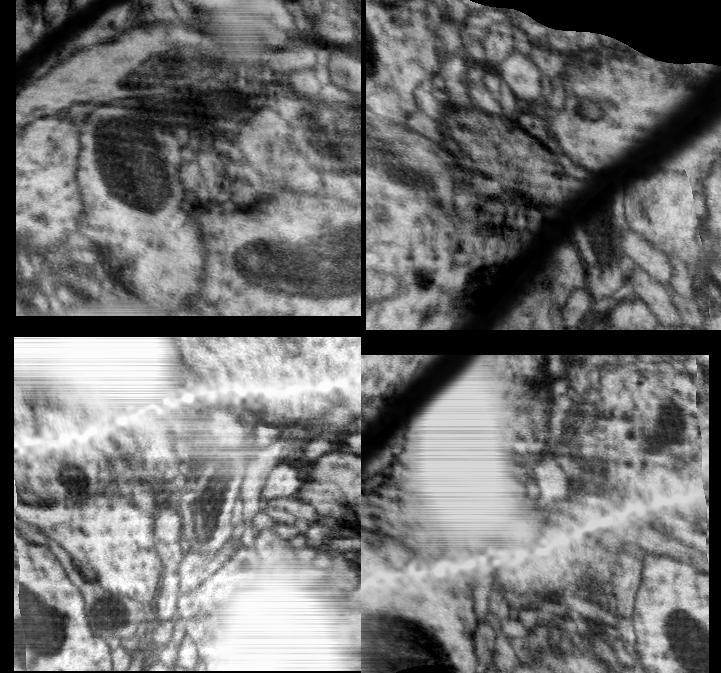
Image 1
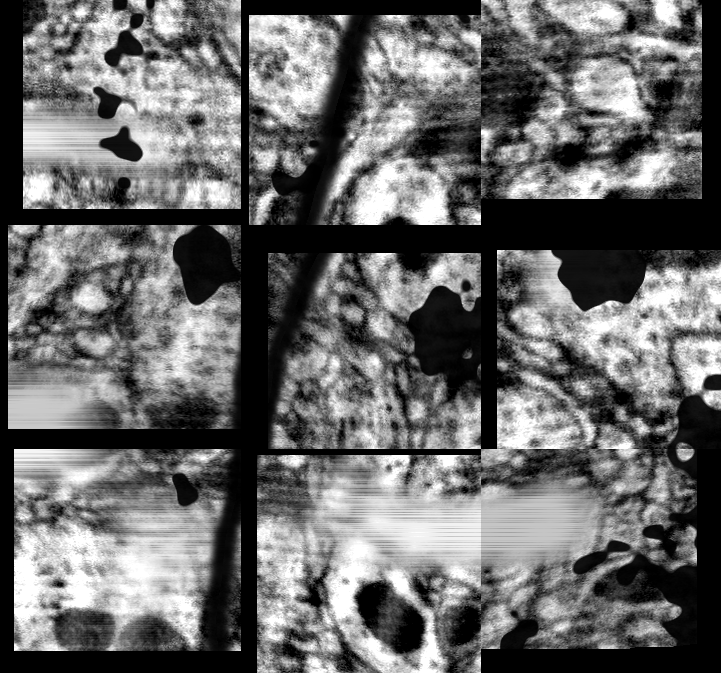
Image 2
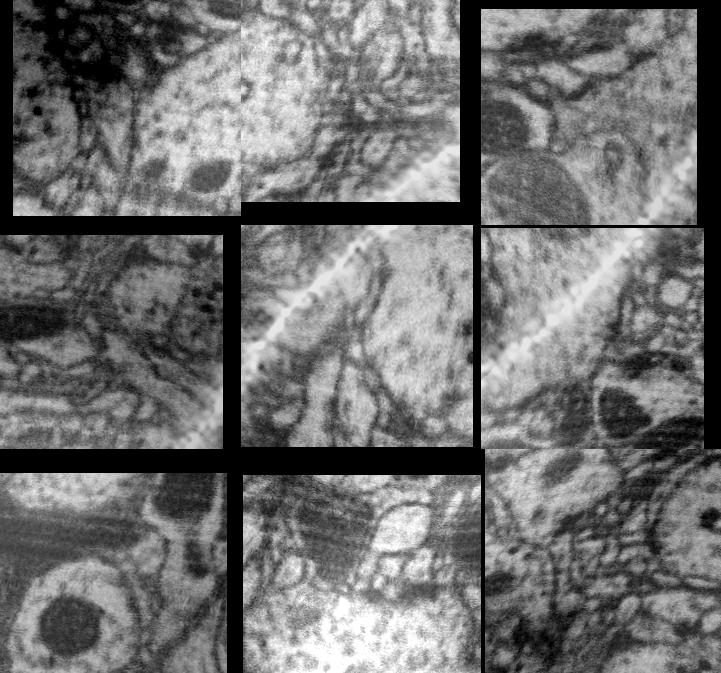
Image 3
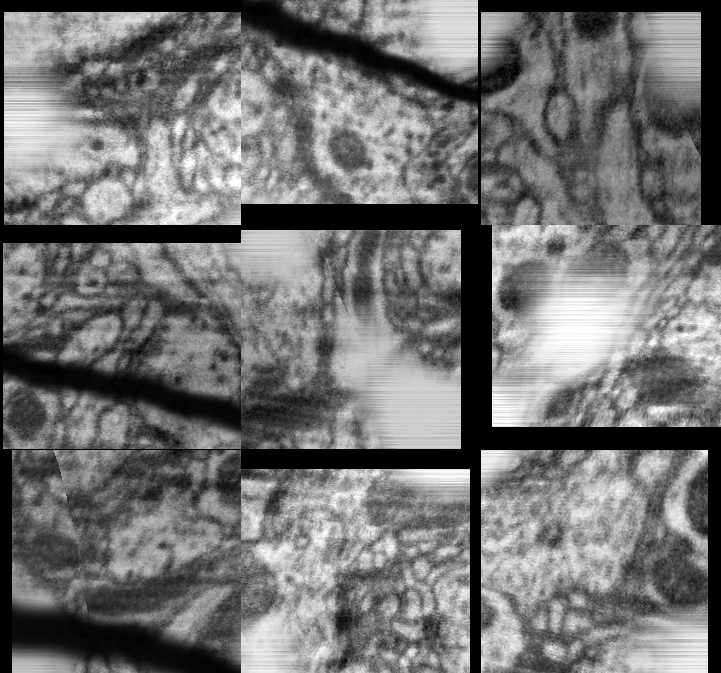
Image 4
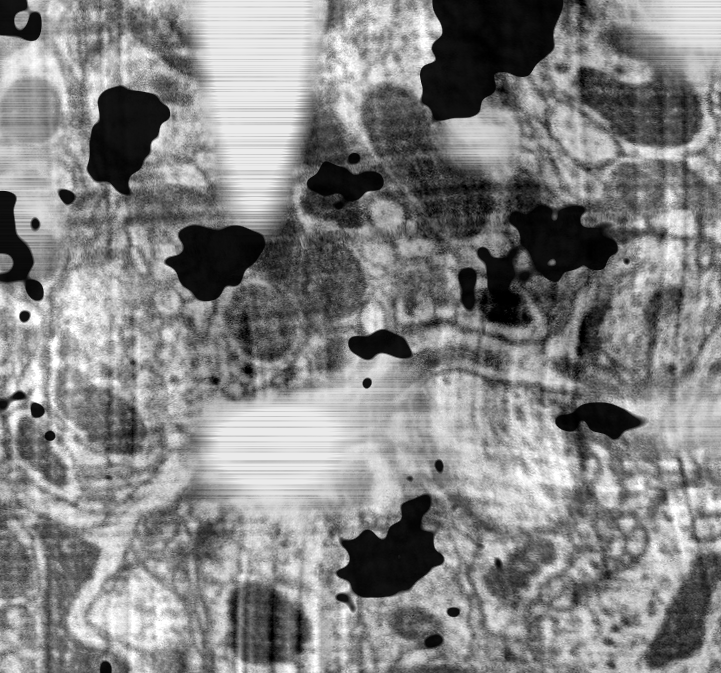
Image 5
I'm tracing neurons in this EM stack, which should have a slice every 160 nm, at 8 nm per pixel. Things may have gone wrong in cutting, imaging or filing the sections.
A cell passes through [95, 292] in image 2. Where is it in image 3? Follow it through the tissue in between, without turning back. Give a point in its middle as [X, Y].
[672, 292]

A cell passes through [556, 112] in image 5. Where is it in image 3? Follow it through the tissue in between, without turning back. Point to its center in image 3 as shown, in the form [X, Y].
[403, 529]

